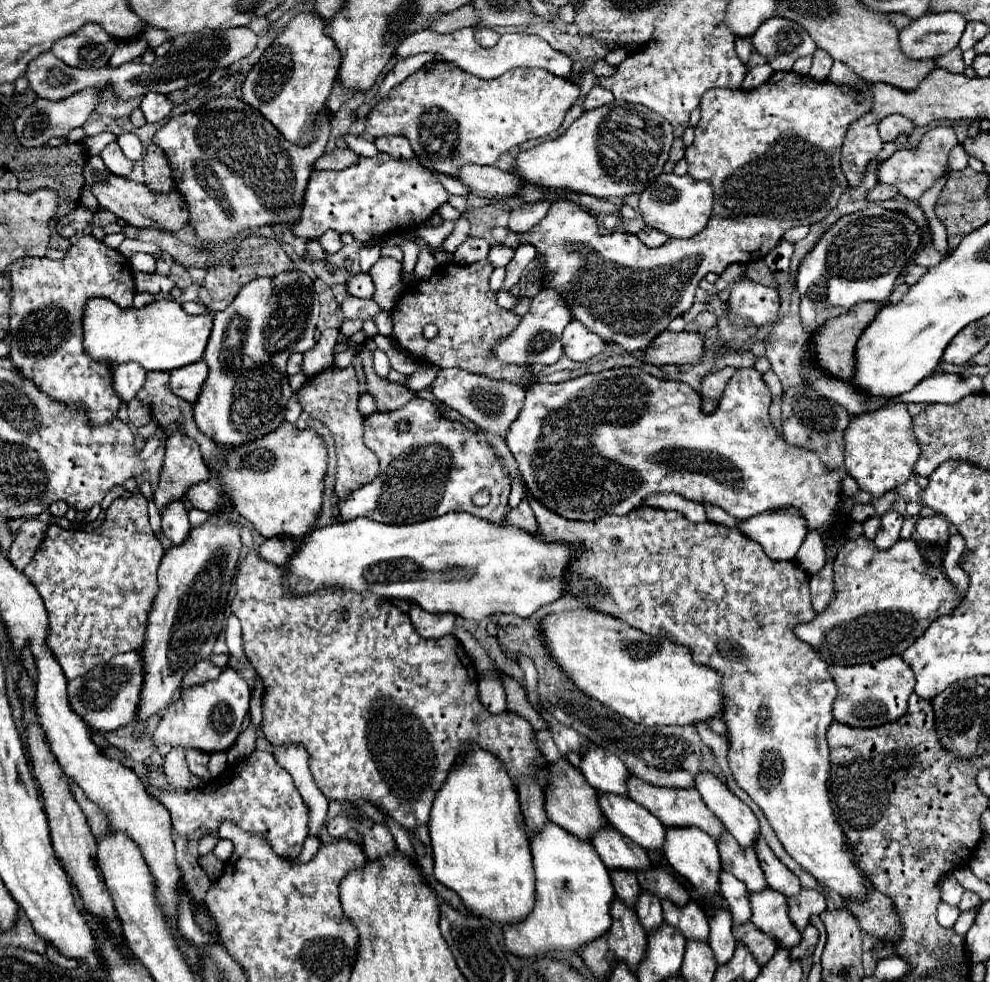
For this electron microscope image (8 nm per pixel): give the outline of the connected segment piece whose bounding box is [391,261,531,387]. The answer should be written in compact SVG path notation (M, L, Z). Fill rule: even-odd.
M477 261L471 265L461 263L445 263L435 269L435 273L425 281L413 281L407 285L401 299L393 307L393 335L391 339L403 351L411 353L419 361L427 361L441 369L459 367L465 371L481 373L493 379L503 379L509 383L521 383L527 387L531 383L529 367L507 365L491 359L491 347L503 335L509 335L517 325L519 317L511 311L497 307L495 291L489 289L489 275L493 267L489 261ZM437 295L437 297L433 297ZM433 323L439 333L435 339L427 341L423 337L423 327Z

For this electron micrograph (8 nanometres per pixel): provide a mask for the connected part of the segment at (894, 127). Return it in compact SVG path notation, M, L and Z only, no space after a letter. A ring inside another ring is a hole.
M887 115L885 119L881 119L879 123L879 135L883 141L895 141L895 137L899 133L911 133L913 131L913 123L901 115Z

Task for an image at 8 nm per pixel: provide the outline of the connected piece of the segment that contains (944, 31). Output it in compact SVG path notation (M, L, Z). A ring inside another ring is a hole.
M927 13L901 29L901 51L909 59L937 59L959 45L965 23L959 13Z

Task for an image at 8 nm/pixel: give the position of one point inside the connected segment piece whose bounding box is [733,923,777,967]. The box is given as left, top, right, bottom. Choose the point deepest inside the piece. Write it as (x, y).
(763, 949)

